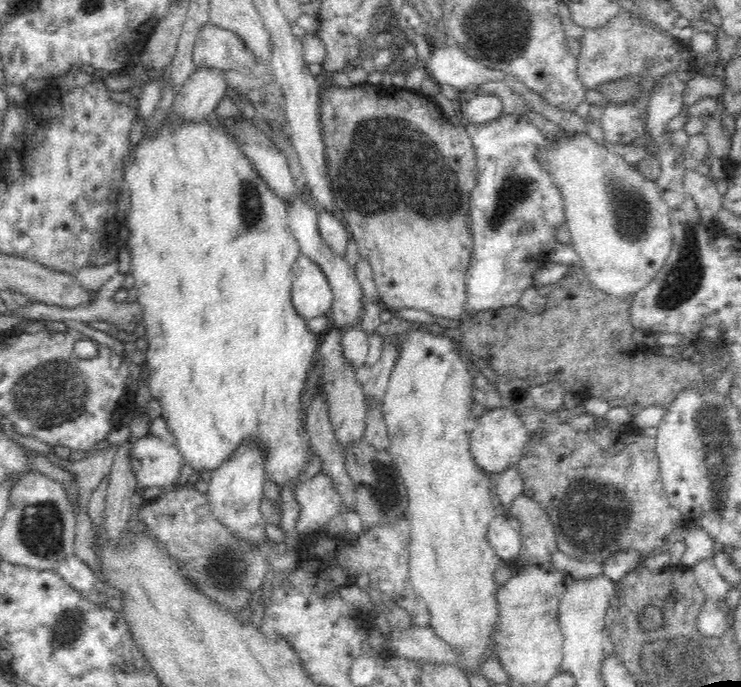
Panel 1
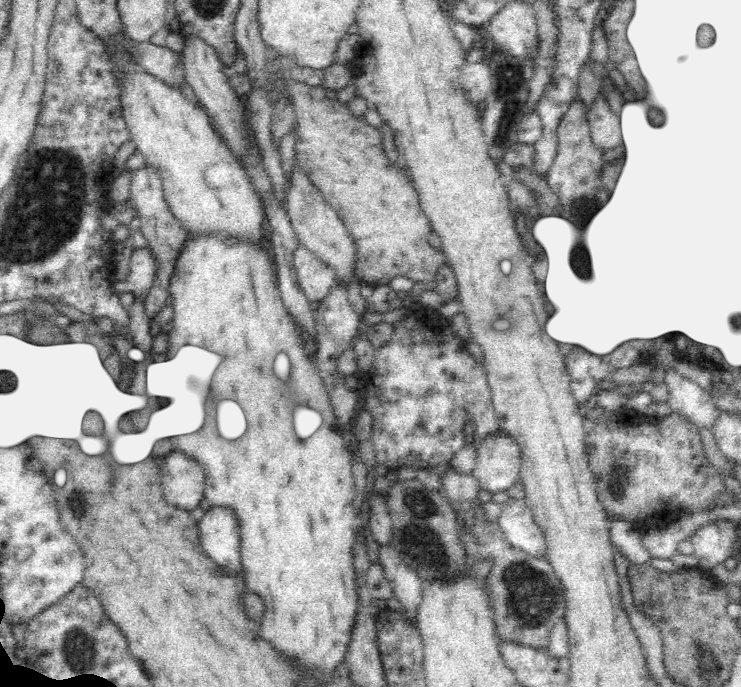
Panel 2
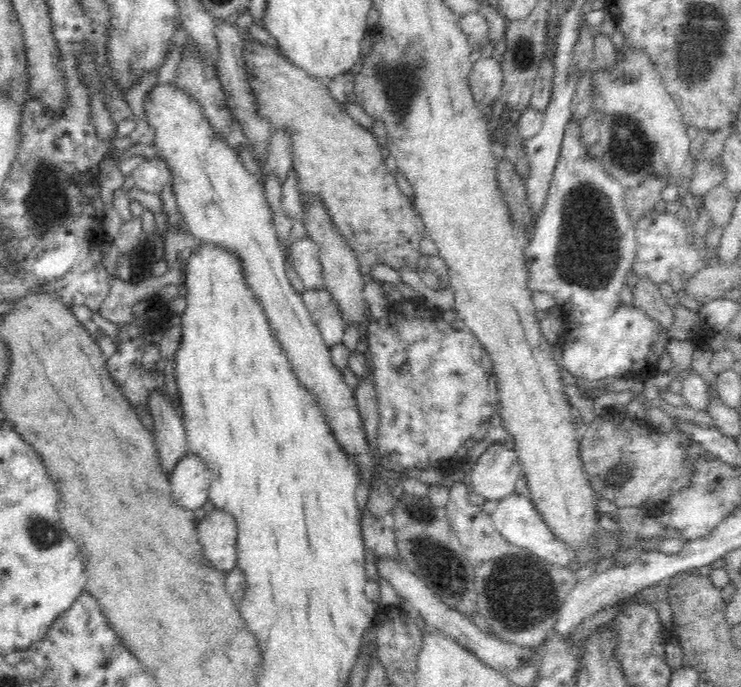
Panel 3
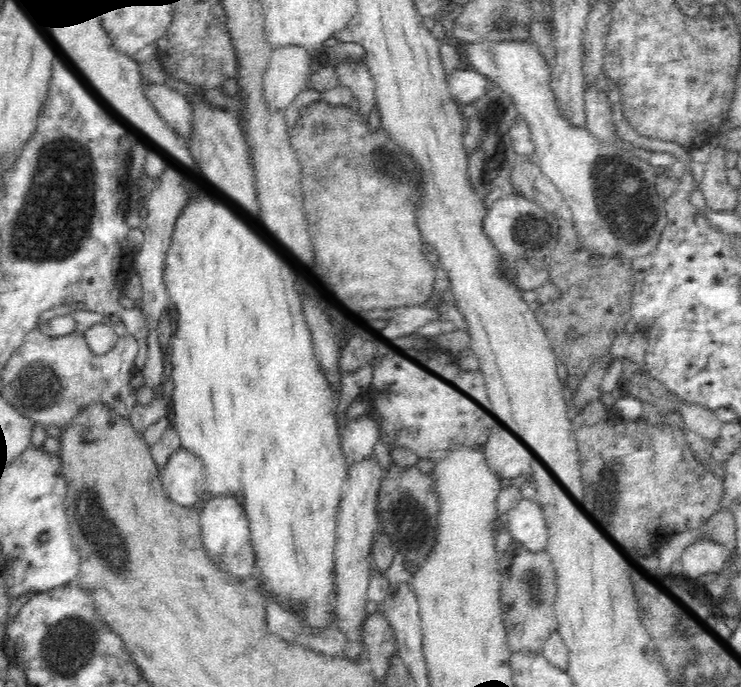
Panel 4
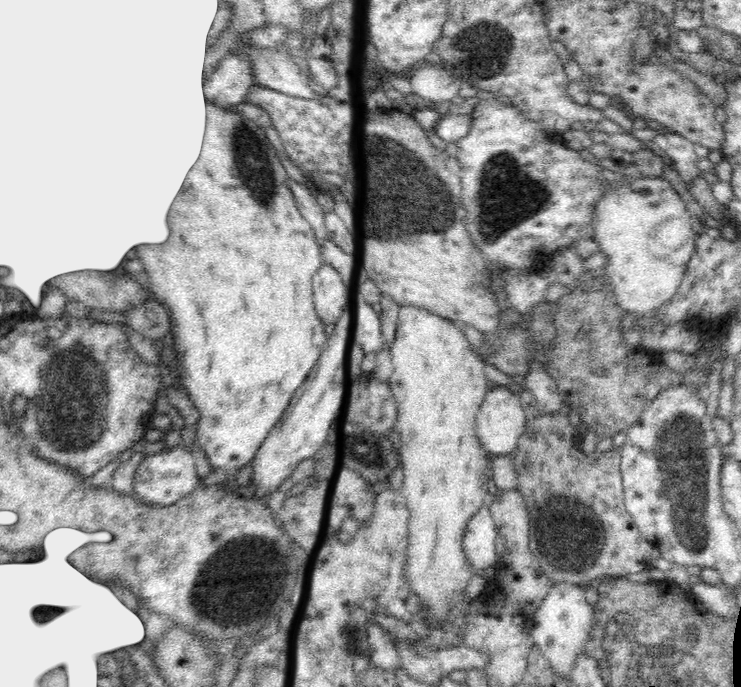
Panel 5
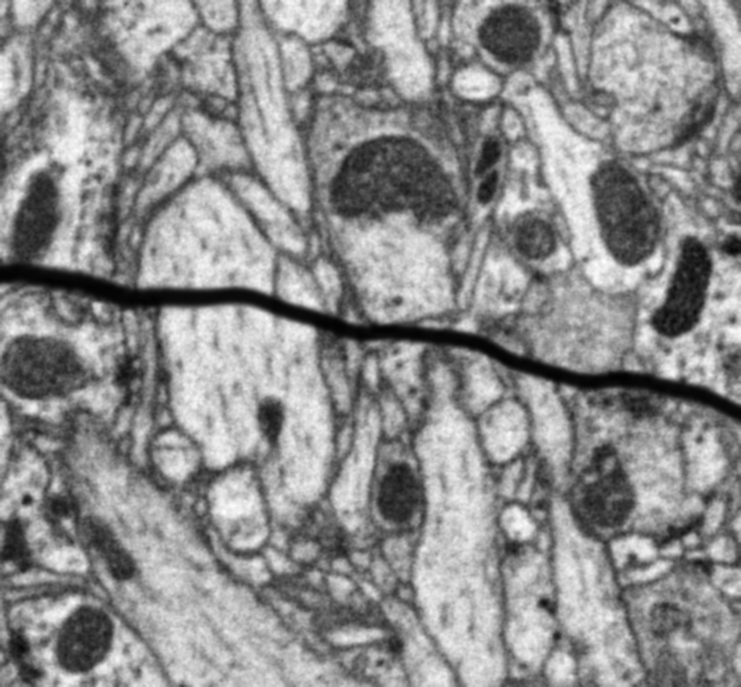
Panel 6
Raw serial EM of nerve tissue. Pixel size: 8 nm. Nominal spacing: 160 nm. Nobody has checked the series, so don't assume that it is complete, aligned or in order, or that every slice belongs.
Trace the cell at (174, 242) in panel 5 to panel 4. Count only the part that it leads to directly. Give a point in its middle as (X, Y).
(243, 388)

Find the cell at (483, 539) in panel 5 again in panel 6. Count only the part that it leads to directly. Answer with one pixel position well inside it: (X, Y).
(516, 522)

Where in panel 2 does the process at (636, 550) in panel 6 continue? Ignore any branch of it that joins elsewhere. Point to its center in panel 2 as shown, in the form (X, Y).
(625, 537)

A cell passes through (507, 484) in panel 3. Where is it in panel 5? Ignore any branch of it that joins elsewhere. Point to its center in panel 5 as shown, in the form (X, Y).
(500, 425)

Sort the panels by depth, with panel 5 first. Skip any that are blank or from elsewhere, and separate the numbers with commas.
5, 1, 6, 4, 2, 3

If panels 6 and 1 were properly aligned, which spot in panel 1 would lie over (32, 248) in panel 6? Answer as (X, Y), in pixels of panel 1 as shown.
(34, 240)

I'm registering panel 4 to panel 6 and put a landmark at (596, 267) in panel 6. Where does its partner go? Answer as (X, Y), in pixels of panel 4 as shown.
(594, 260)

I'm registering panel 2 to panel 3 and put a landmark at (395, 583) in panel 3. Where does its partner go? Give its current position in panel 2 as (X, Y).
(403, 585)

